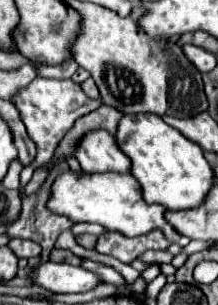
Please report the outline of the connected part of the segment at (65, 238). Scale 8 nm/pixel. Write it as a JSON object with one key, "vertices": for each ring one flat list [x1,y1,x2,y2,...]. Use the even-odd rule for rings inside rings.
{"vertices":[[65,231,65,233,59,235,59,239,57,239,57,247,61,247,61,249,71,249,75,255,87,255,87,253,89,253,89,249,81,247,81,245,73,239,71,231]]}

